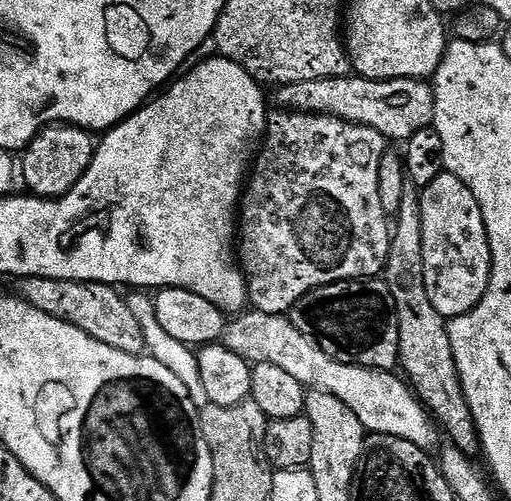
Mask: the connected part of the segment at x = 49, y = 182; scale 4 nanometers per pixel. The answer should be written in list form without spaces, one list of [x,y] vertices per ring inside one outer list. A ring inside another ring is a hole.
[[[65,124],[55,125],[38,134],[30,142],[20,158],[20,178],[26,181],[31,195],[55,200],[63,198],[86,174],[90,162],[94,159],[96,138],[93,133],[79,130]]]

